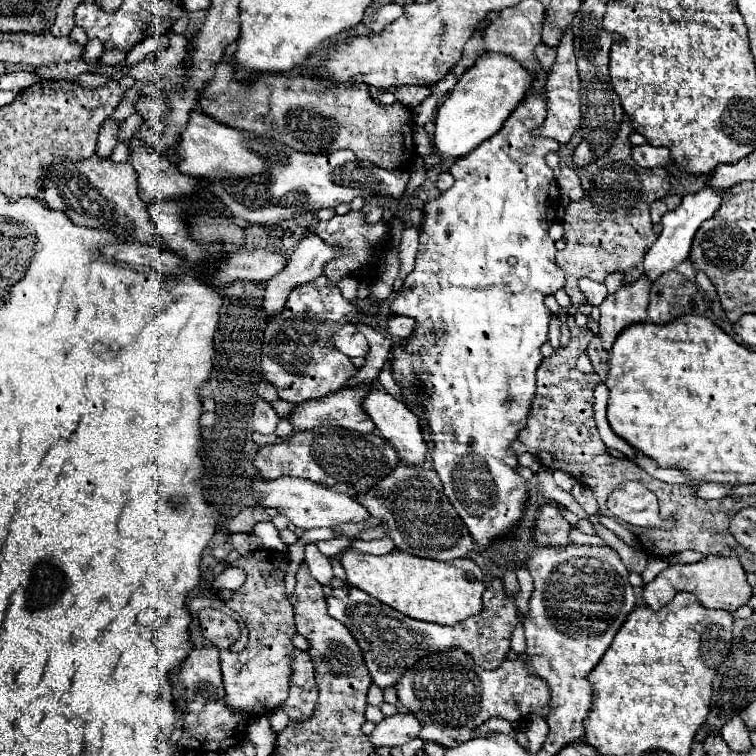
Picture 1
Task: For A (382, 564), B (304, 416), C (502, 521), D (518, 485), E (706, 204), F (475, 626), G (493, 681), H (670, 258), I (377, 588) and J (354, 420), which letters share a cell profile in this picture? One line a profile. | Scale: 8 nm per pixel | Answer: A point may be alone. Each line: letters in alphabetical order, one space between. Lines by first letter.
A I
B J
C D
E H
F
G

